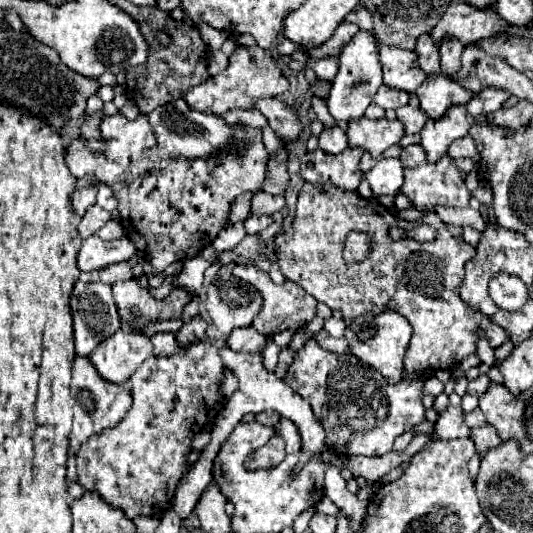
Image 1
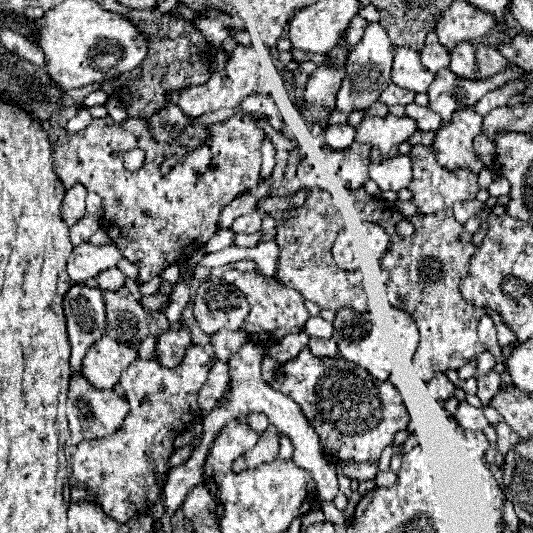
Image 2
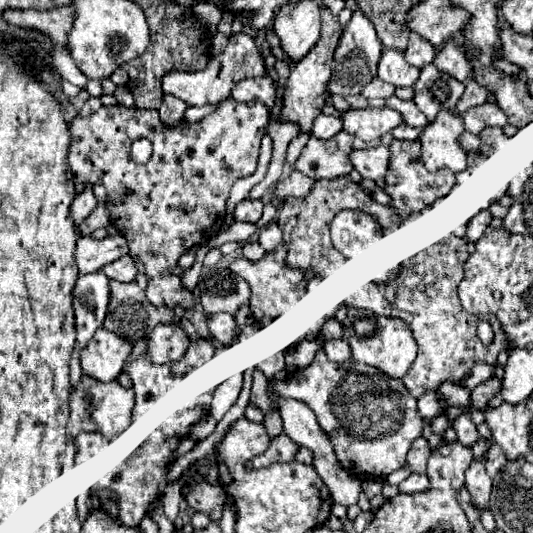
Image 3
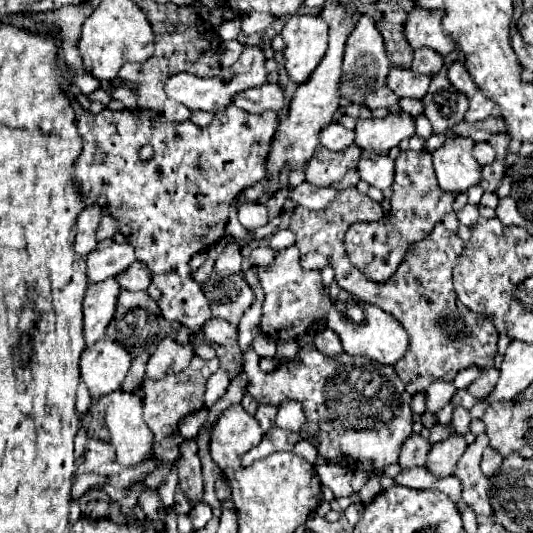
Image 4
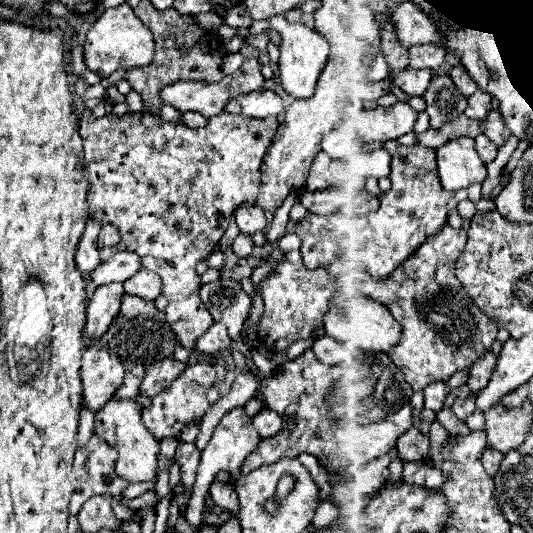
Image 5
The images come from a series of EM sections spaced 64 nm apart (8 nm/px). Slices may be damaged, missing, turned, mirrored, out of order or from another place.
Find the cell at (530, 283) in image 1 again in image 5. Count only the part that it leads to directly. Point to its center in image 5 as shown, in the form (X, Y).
(496, 267)

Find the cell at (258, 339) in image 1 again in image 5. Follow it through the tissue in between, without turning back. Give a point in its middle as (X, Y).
(216, 339)

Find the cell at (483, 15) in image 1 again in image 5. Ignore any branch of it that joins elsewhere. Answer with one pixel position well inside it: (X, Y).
(413, 27)

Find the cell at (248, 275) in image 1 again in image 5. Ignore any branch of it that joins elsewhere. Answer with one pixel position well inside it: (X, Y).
(294, 300)

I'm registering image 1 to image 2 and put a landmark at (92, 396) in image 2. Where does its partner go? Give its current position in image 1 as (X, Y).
(100, 393)

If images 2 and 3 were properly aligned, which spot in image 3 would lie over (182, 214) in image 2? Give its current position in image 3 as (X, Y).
(190, 207)

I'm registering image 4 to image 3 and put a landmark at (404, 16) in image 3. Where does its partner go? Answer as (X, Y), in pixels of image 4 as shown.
(412, 25)

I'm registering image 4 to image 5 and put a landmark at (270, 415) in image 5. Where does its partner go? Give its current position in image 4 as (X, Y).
(270, 408)

